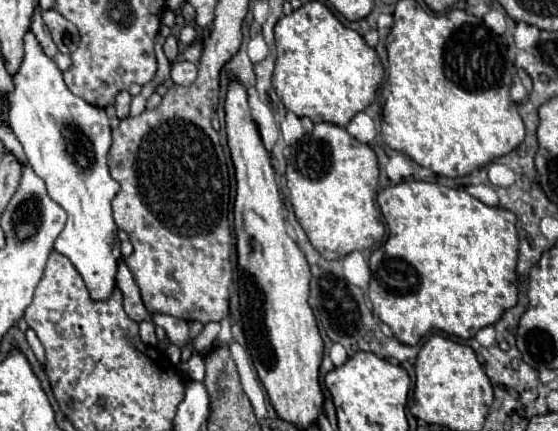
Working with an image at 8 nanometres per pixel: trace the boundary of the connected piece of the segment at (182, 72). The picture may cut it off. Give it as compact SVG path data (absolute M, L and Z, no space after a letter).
M175 61L171 65L171 79L177 85L191 85L197 77L197 67L189 61Z

